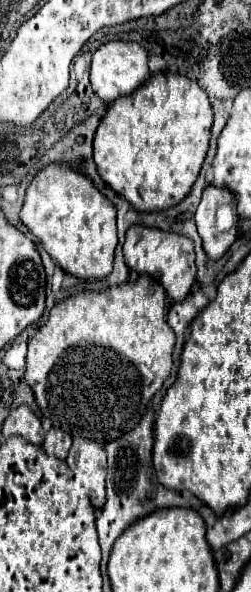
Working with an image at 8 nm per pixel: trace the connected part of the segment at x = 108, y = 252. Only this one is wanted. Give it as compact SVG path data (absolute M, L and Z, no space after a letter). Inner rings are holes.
M65 165L41 169L27 189L21 221L65 273L81 279L105 279L113 271L115 207L83 173Z

